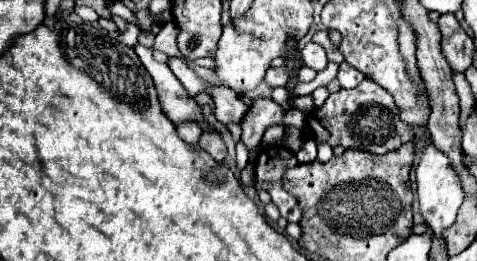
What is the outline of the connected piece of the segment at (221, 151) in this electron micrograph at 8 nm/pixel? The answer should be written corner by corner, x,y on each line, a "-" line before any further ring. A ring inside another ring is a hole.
203,132
201,140
199,140
199,146
203,150
207,150
217,162
223,162
223,158
227,156
227,148
225,148
219,132

